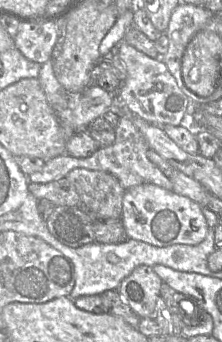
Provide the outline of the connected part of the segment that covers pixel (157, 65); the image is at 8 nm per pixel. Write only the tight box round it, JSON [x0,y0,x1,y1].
[113,40,195,128]

